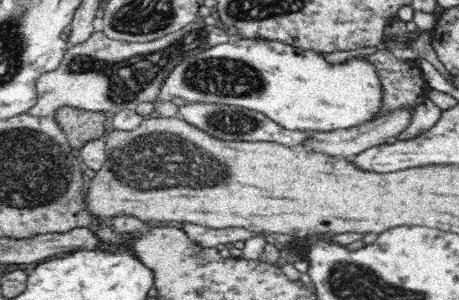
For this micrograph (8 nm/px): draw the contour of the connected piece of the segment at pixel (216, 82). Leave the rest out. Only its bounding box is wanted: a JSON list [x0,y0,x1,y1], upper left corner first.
[158,38,383,130]

